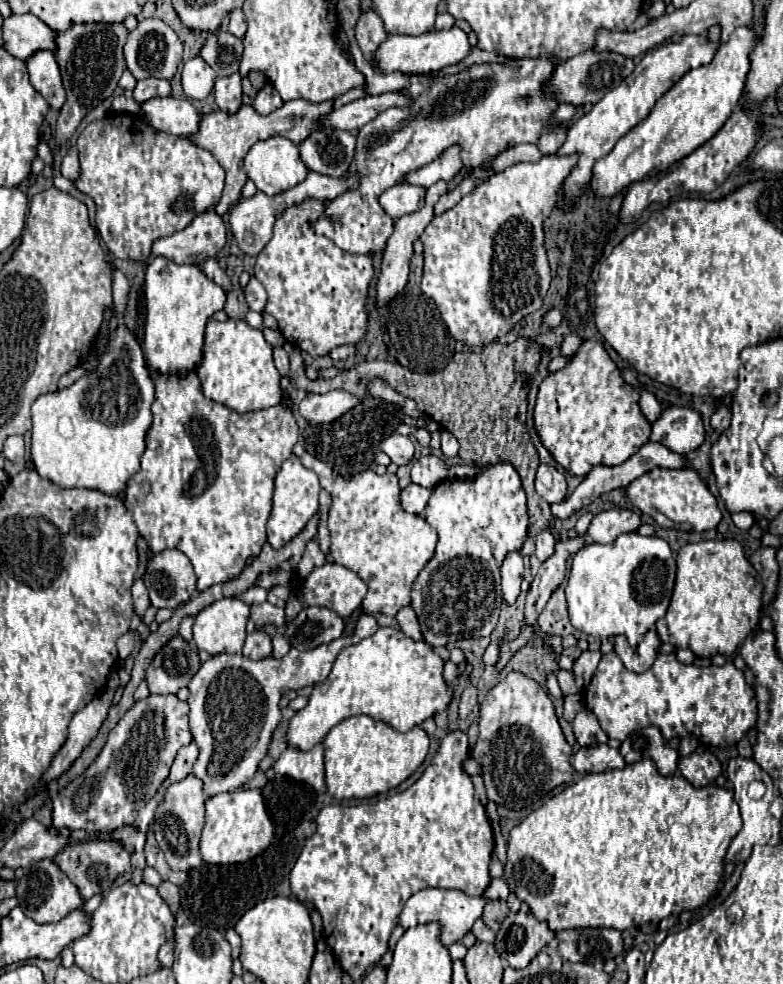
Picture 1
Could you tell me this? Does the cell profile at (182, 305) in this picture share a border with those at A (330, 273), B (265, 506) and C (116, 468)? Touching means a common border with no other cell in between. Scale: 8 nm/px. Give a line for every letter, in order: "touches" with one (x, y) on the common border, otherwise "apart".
A: apart
B: touches (174, 372)
C: touches (144, 355)

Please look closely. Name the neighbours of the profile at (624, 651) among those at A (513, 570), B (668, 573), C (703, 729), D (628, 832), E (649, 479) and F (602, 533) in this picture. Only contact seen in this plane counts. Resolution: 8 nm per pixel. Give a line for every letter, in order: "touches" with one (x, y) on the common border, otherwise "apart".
A: apart
B: touches (627, 638)
C: touches (630, 669)
D: apart
E: apart
F: apart

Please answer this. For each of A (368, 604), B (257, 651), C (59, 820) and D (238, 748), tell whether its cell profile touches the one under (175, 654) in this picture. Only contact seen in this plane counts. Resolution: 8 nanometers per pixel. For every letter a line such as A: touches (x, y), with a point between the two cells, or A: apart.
A: apart
B: apart
C: touches (162, 694)
D: touches (193, 674)

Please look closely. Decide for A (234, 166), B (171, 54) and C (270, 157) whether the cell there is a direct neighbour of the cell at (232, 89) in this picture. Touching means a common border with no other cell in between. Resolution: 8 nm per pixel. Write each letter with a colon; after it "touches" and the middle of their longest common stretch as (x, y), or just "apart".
A: touches (229, 112)
B: apart
C: apart

